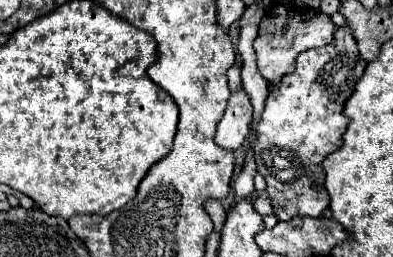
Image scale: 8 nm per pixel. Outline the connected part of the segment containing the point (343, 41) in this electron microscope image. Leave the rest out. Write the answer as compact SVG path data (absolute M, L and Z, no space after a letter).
M343 26L335 34L335 42L323 48L301 52L297 56L295 70L281 78L279 86L269 86L269 98L265 100L261 122L257 124L255 162L257 172L267 182L267 192L279 220L291 220L293 216L321 216L321 212L329 206L329 194L325 188L325 174L321 162L329 152L341 146L341 136L349 122L349 118L343 114L345 100L353 94L353 88L363 76L365 66L367 62L361 58L351 30Z

